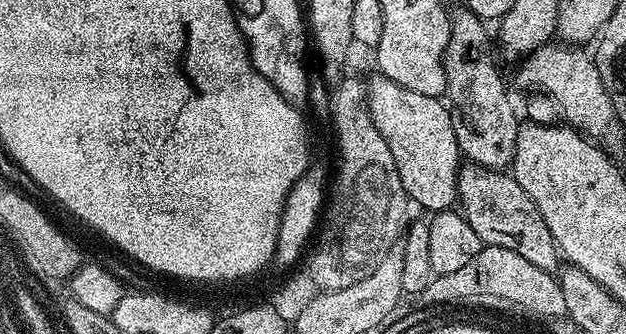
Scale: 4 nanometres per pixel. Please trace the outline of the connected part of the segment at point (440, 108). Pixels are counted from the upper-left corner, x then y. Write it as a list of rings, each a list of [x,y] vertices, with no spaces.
[[[376,73],[375,79],[367,82],[367,103],[369,104],[369,112],[373,116],[373,124],[377,124],[377,132],[381,132],[381,136],[385,136],[385,144],[389,144],[389,152],[393,152],[393,160],[397,164],[397,176],[401,176],[401,184],[405,188],[408,199],[412,203],[415,202],[419,206],[424,206],[427,212],[438,212],[440,210],[449,210],[456,205],[459,196],[459,168],[461,165],[461,155],[459,145],[457,144],[457,136],[453,132],[453,120],[451,119],[450,109],[440,99],[433,96],[421,96],[421,92],[409,92],[409,88],[401,88],[401,84],[397,84],[393,80],[389,80],[384,74]]]

